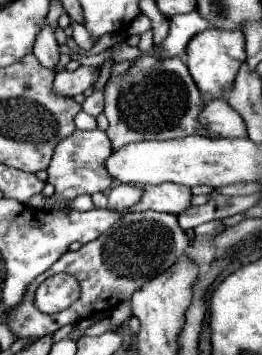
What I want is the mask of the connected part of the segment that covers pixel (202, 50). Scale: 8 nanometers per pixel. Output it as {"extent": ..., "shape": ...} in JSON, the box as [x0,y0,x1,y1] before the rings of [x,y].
{"extent":[186,29,246,99],"shape":[[[206,29],[198,33],[188,49],[186,49],[186,65],[190,69],[190,75],[204,95],[212,95],[214,99],[228,99],[228,93],[234,87],[236,73],[240,65],[246,61],[244,51],[244,33],[242,31],[220,31],[220,29]]]}

